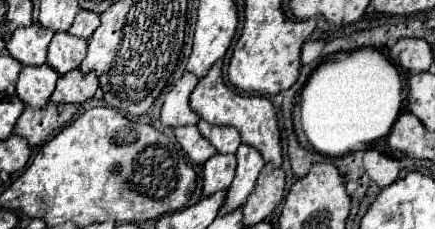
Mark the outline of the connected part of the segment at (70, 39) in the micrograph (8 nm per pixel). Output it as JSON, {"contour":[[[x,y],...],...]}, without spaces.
{"contour":[[[67,31],[55,33],[55,37],[49,43],[49,53],[47,53],[47,63],[57,69],[61,75],[77,69],[87,53],[87,41],[81,37],[75,37]]]}

